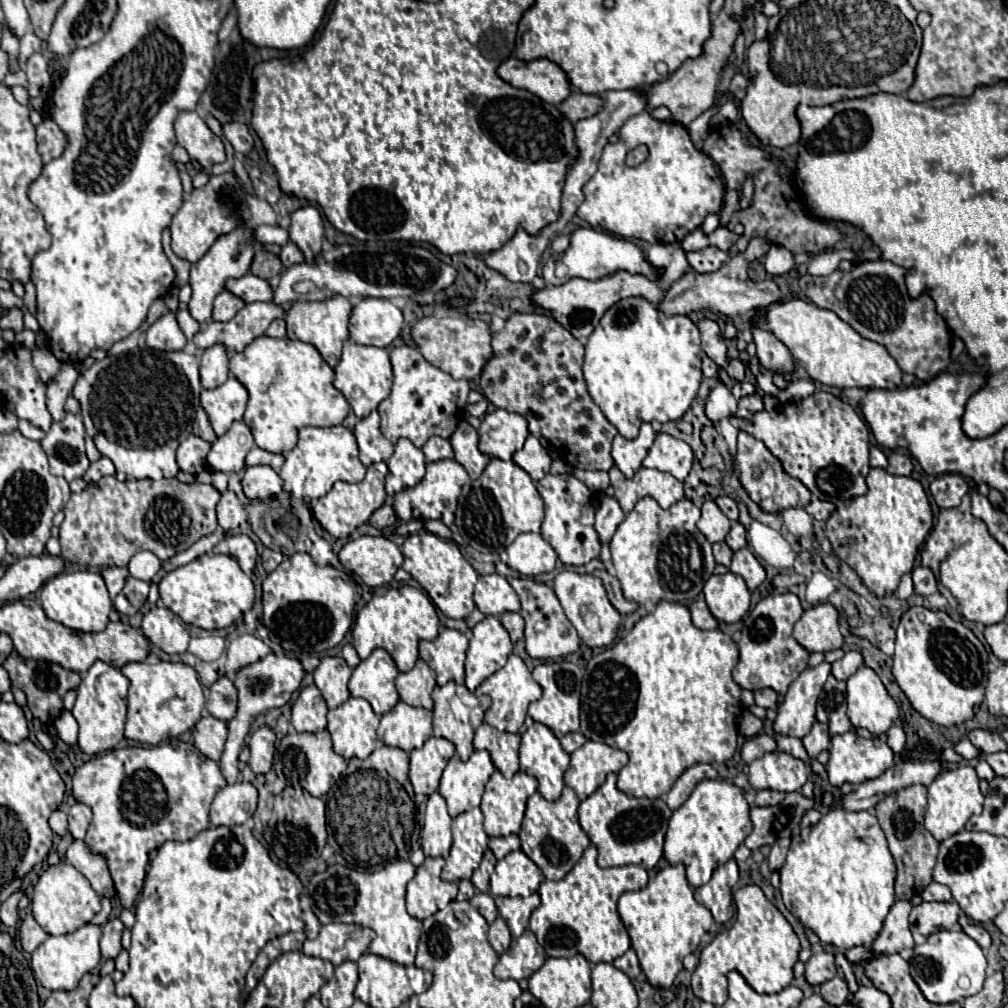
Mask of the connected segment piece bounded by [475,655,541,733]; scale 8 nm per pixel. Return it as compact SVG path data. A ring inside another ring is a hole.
M511 655L507 659L507 665L503 669L499 669L497 673L493 673L491 677L487 677L477 689L475 695L489 695L493 699L491 709L485 713L485 723L489 723L491 727L495 727L497 731L509 731L509 733L517 733L519 727L523 725L525 717L527 717L527 707L531 701L541 699L541 687L539 683L531 677L531 671L527 669L527 665L523 663L521 657Z

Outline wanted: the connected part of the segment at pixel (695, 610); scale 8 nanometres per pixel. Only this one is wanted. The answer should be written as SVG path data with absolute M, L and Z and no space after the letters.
M695 601L693 605L689 605L689 609L691 609L693 623L695 623L699 629L717 629L717 627L719 627L719 621L711 615L709 607L705 605L705 601Z

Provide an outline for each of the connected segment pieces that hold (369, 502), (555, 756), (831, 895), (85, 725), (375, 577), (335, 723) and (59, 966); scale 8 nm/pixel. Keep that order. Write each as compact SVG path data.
M373 463L371 467L367 467L367 475L363 481L359 481L359 483L337 481L327 495L311 501L311 511L313 511L315 519L321 523L321 527L327 529L337 539L351 537L351 533L359 525L367 523L369 517L373 515L373 511L377 511L387 501L387 493L385 493L387 471L389 471L387 463Z
M535 723L521 735L519 765L521 771L537 777L537 791L545 799L559 799L565 787L563 775L569 767L569 753L563 751L559 739L547 725Z
M833 809L823 815L819 823L803 829L799 837L793 839L787 861L779 871L783 903L823 943L829 943L837 949L871 945L879 937L883 919L895 903L895 871L895 861L887 847L887 839L877 823L877 817L869 811Z
M95 661L77 689L77 701L73 707L73 717L79 723L79 747L87 755L97 755L101 751L113 749L123 739L123 725L127 717L127 689L129 679L115 667Z
M371 535L347 541L339 551L339 559L347 571L359 575L369 587L391 583L395 571L403 565L403 555L393 541Z
M349 697L343 705L329 711L327 721L333 751L345 759L365 759L381 745L377 739L379 717L365 699Z
M87 923L69 935L49 937L45 943L41 943L33 951L31 969L33 969L35 979L45 989L51 989L51 991L73 991L79 985L79 979L101 963L99 941L101 941L101 927L93 923Z

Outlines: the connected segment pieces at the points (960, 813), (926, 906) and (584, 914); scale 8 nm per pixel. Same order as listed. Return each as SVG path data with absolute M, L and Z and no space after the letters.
M959 765L957 769L945 771L939 777L933 779L933 783L927 787L929 795L929 807L925 813L925 829L937 839L943 841L955 833L959 833L971 815L979 815L983 811L983 793L979 791L979 779L973 767Z
M921 903L917 907L913 907L911 915L909 915L909 925L911 925L911 933L913 933L916 945L924 943L929 935L933 935L935 931L953 931L959 927L957 923L959 917L959 905L953 903Z
M587 847L581 861L561 879L543 881L539 887L541 905L531 913L531 931L549 957L583 955L591 963L613 963L629 947L629 933L617 913L617 901L625 891L639 891L647 885L647 871L639 865L603 869L597 865L595 847Z

